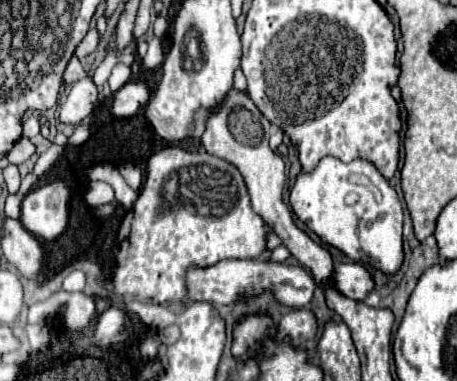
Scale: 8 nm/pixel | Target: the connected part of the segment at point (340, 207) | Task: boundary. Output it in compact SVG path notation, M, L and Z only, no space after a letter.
M323 158L311 174L299 174L291 190L291 208L325 244L339 248L353 260L369 262L387 274L399 270L403 262L403 206L397 192L365 160L351 164L339 158Z

